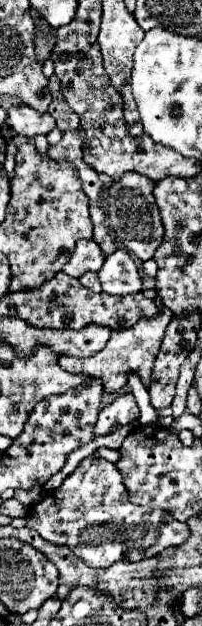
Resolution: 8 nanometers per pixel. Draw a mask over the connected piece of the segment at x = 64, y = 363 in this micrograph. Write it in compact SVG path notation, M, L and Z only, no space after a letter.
M164 309L164 313L160 313L160 317L156 317L156 321L140 321L140 325L134 325L132 329L126 329L126 331L122 329L122 331L112 333L108 345L100 353L96 353L96 357L90 357L88 361L80 361L74 357L58 357L58 365L68 373L88 373L88 375L100 379L102 389L106 393L118 393L128 383L130 373L136 373L140 377L140 381L144 383L144 387L150 387L154 359L160 351L164 331L166 331L170 319L172 319L172 313L168 313L168 309Z

